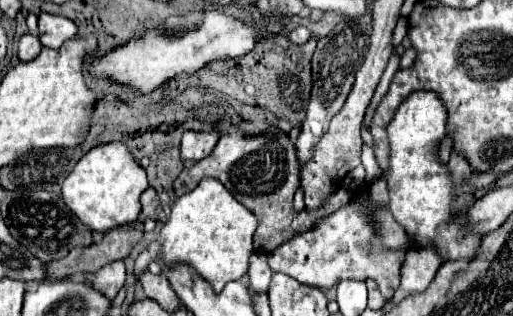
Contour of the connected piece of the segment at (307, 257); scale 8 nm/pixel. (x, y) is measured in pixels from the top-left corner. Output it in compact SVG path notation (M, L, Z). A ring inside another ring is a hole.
M378 179L374 183L366 183L362 191L356 195L356 203L350 201L330 217L318 219L318 223L304 233L294 235L290 241L268 253L268 265L272 271L286 273L302 285L328 289L342 279L366 281L374 279L386 299L394 295L400 285L400 269L406 257L406 251L414 245L414 239L408 237L408 243L400 249L388 249L374 241L374 227L370 225L372 217L368 215L368 207L388 207L386 179Z

